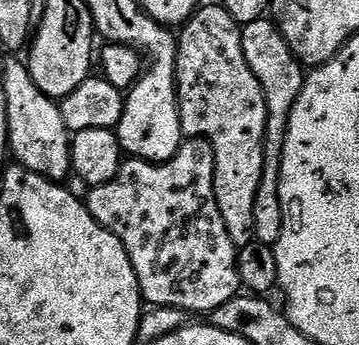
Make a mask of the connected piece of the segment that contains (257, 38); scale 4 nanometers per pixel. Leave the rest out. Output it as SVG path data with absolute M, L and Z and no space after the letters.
M271 18L255 19L242 27L242 53L246 57L246 65L258 77L258 85L262 85L262 93L266 97L266 137L264 138L264 164L262 165L262 181L258 185L258 197L254 197L254 233L255 242L265 243L267 247L275 247L278 237L282 237L282 197L278 197L278 181L282 169L282 153L286 145L286 133L290 121L290 109L294 109L294 101L298 101L298 93L302 93L306 78L305 68L294 57L290 45L282 37L279 27Z

